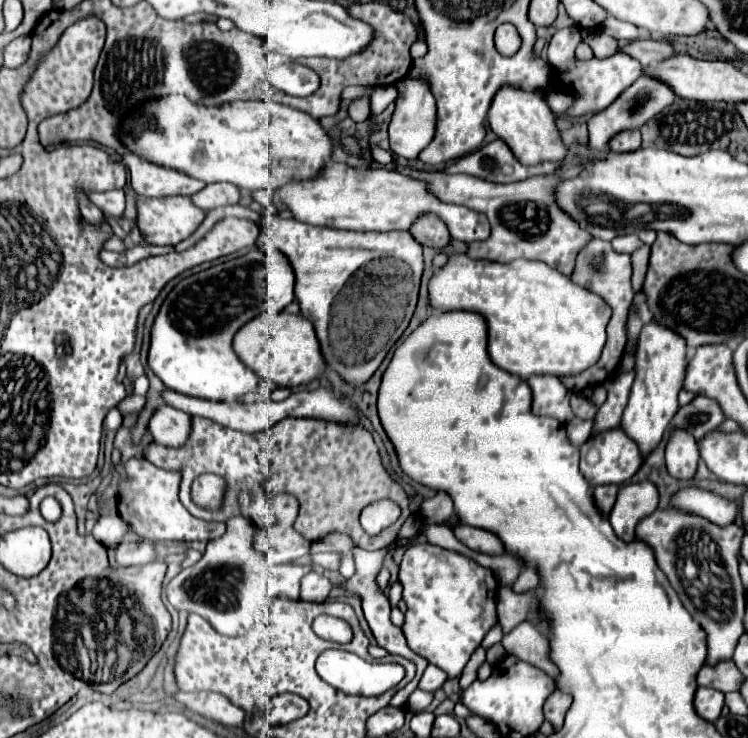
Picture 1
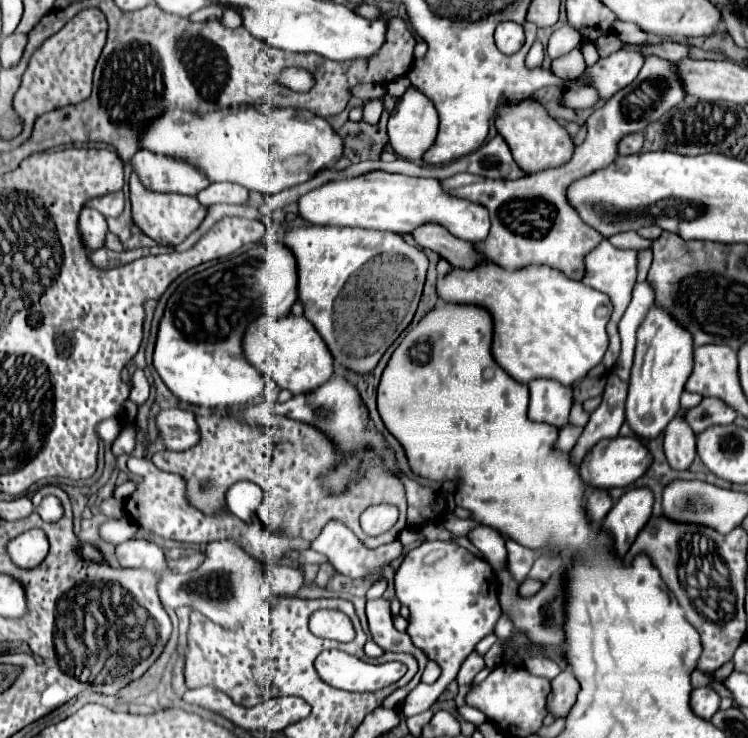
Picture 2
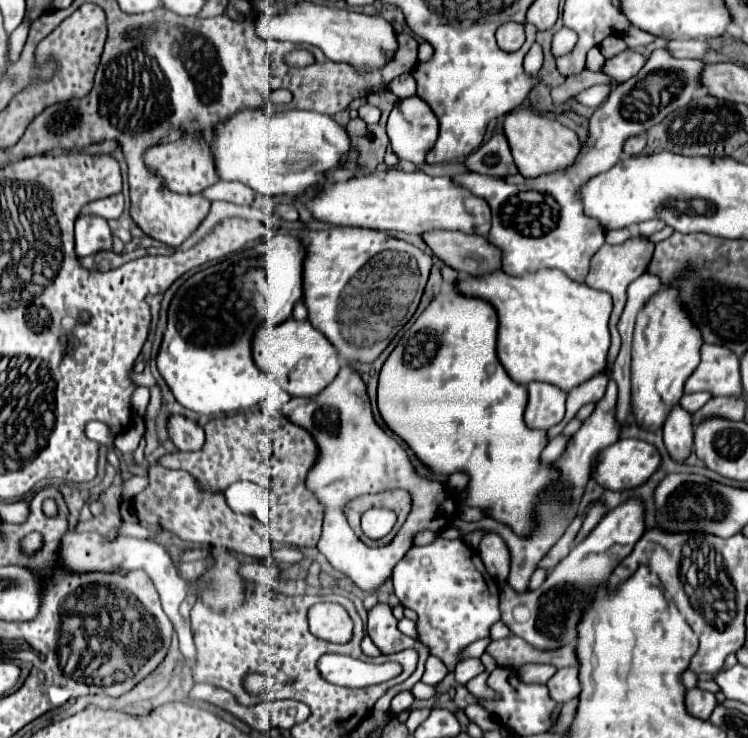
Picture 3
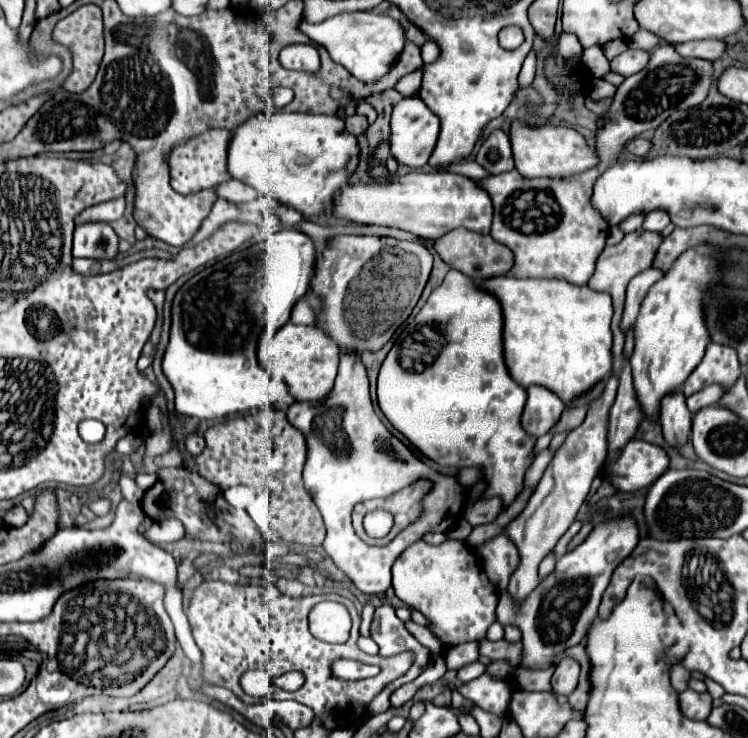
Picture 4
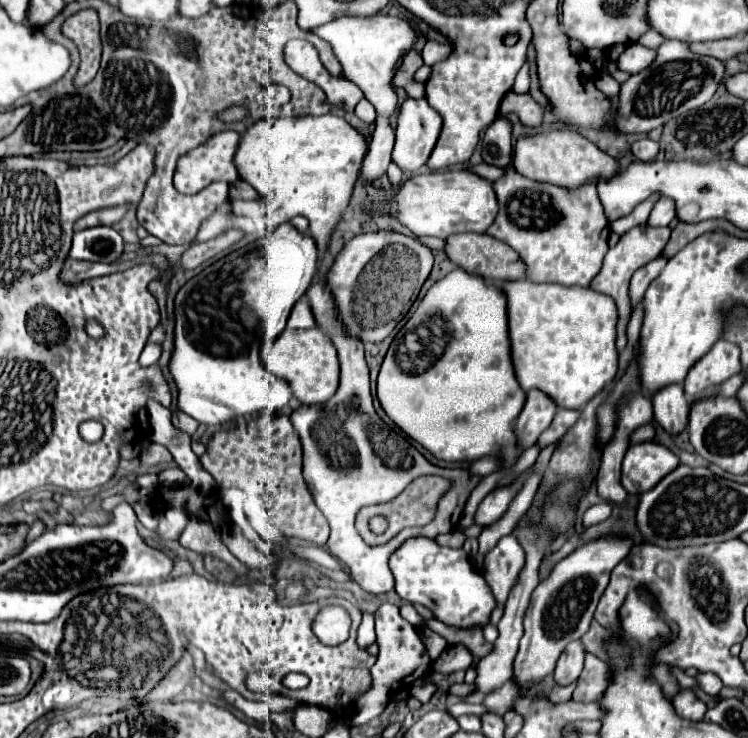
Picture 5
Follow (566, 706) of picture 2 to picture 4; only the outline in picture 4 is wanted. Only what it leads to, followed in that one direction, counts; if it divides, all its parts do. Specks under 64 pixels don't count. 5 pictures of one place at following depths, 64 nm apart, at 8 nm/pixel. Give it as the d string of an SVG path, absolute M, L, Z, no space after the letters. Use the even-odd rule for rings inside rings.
M564 658L552 676L552 692L556 696L570 696L578 686L580 666L572 658Z

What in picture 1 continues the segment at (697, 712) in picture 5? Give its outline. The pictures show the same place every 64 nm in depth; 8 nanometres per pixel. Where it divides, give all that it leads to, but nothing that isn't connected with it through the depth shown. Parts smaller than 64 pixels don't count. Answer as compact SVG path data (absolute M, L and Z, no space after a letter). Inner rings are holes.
M700 686L696 692L696 698L694 698L694 706L696 706L696 712L704 720L716 722L716 718L720 716L720 712L724 708L724 694L720 690Z

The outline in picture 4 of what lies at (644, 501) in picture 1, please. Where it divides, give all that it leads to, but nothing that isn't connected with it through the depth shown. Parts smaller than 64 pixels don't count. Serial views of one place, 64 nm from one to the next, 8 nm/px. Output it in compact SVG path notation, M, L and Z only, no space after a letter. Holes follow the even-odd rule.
M622 514L618 518L610 518L598 524L580 546L558 558L554 572L546 576L526 600L516 602L508 592L500 594L496 616L500 624L520 628L524 644L522 666L548 668L552 666L556 654L580 644L588 632L588 624L592 624L598 614L600 598L614 568L636 548L640 540L638 534L638 524L632 516Z

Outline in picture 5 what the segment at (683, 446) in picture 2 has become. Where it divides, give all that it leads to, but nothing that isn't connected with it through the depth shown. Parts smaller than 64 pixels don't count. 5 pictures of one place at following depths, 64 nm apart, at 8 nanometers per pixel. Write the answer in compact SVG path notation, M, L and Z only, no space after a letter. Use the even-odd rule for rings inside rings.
M670 384L652 396L654 420L672 436L678 436L688 426L690 406L684 398L684 390L678 384Z

